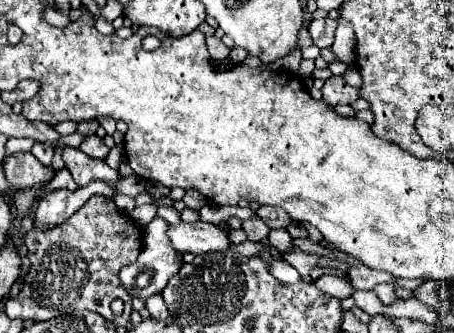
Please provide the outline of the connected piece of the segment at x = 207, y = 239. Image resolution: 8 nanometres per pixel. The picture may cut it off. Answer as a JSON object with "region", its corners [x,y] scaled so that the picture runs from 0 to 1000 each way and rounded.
{"region":[[[436,661],[423,673],[392,673],[392,679],[374,679],[370,709],[379,721],[379,739],[410,763],[454,763],[454,757],[471,757],[471,751],[502,751],[507,745],[507,715],[502,703],[463,667]]]}

